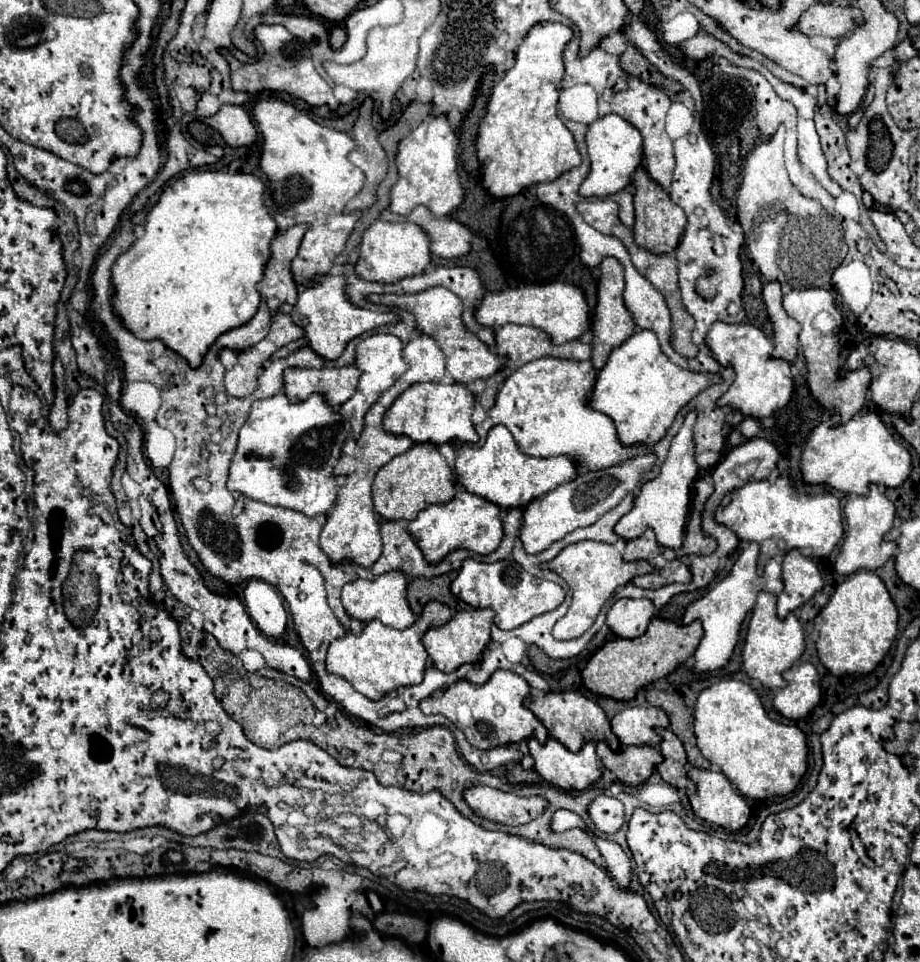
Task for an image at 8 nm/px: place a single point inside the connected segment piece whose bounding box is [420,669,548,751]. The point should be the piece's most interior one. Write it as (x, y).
(492, 714)

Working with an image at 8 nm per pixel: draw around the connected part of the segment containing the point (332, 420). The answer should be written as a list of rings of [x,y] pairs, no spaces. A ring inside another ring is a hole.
[[[284,393],[254,401],[250,417],[240,429],[238,447],[232,459],[228,489],[250,499],[300,511],[308,517],[328,515],[336,501],[336,487],[346,483],[344,475],[334,477],[334,465],[350,435],[350,421],[330,407],[322,393],[292,403]]]

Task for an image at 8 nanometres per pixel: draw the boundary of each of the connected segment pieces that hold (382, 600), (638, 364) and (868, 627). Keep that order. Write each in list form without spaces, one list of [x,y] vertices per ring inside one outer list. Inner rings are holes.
[[[394,569],[394,571],[382,573],[380,577],[376,577],[372,581],[356,579],[356,581],[346,583],[342,587],[342,605],[348,611],[348,615],[354,619],[360,619],[366,623],[372,619],[378,619],[388,627],[406,629],[416,621],[416,617],[408,605],[408,599],[406,599],[406,589],[408,589],[408,577],[402,571]]]
[[[644,329],[636,331],[610,353],[610,359],[594,385],[590,405],[614,419],[622,445],[654,445],[666,435],[676,413],[702,389],[718,381],[722,381],[722,377],[716,373],[694,373],[674,365],[662,353],[656,333]]]
[[[856,571],[842,581],[826,607],[814,619],[818,629],[818,657],[834,675],[872,673],[890,651],[898,631],[898,611],[884,581],[872,571]]]

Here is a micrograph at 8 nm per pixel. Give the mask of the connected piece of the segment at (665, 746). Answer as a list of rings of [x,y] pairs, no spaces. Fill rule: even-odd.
[[[670,729],[662,731],[660,753],[662,753],[664,761],[660,765],[656,765],[656,771],[660,773],[660,777],[666,783],[670,783],[670,785],[674,785],[678,789],[684,789],[688,785],[688,777],[686,777],[688,759],[686,759],[682,741]]]

